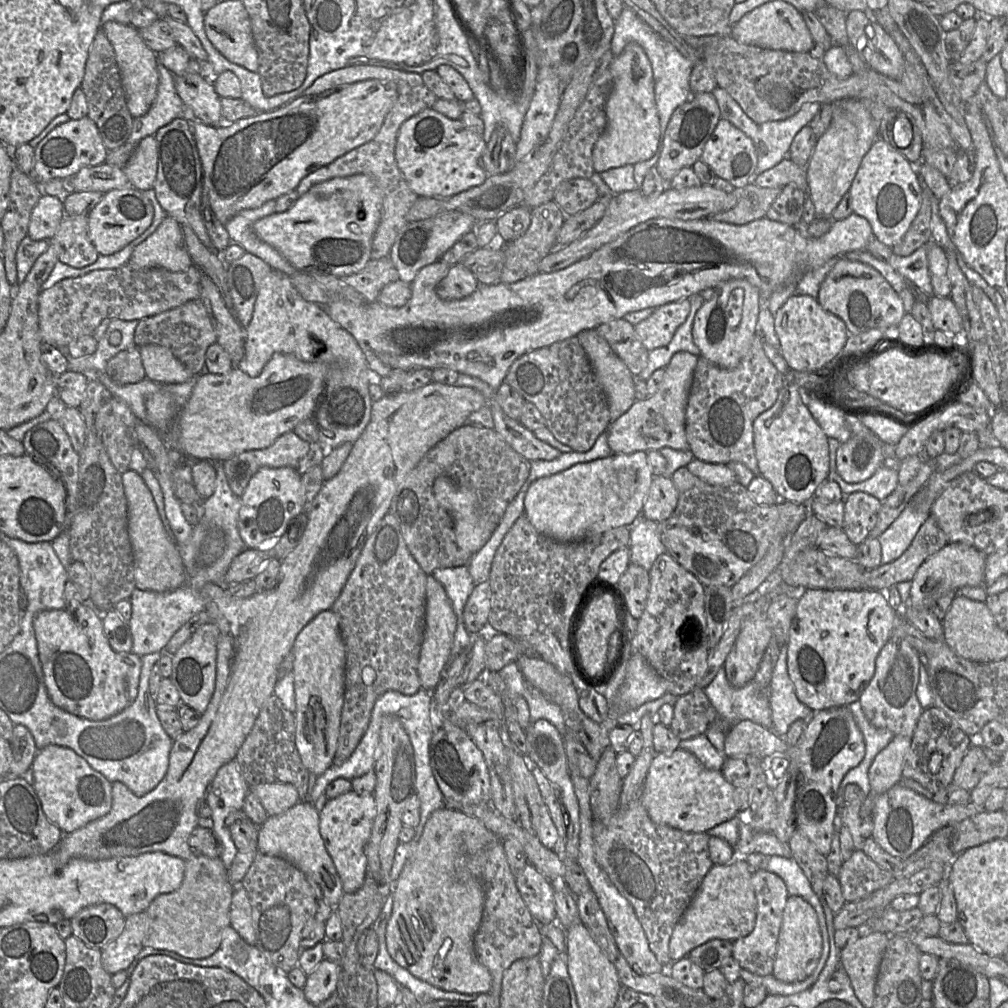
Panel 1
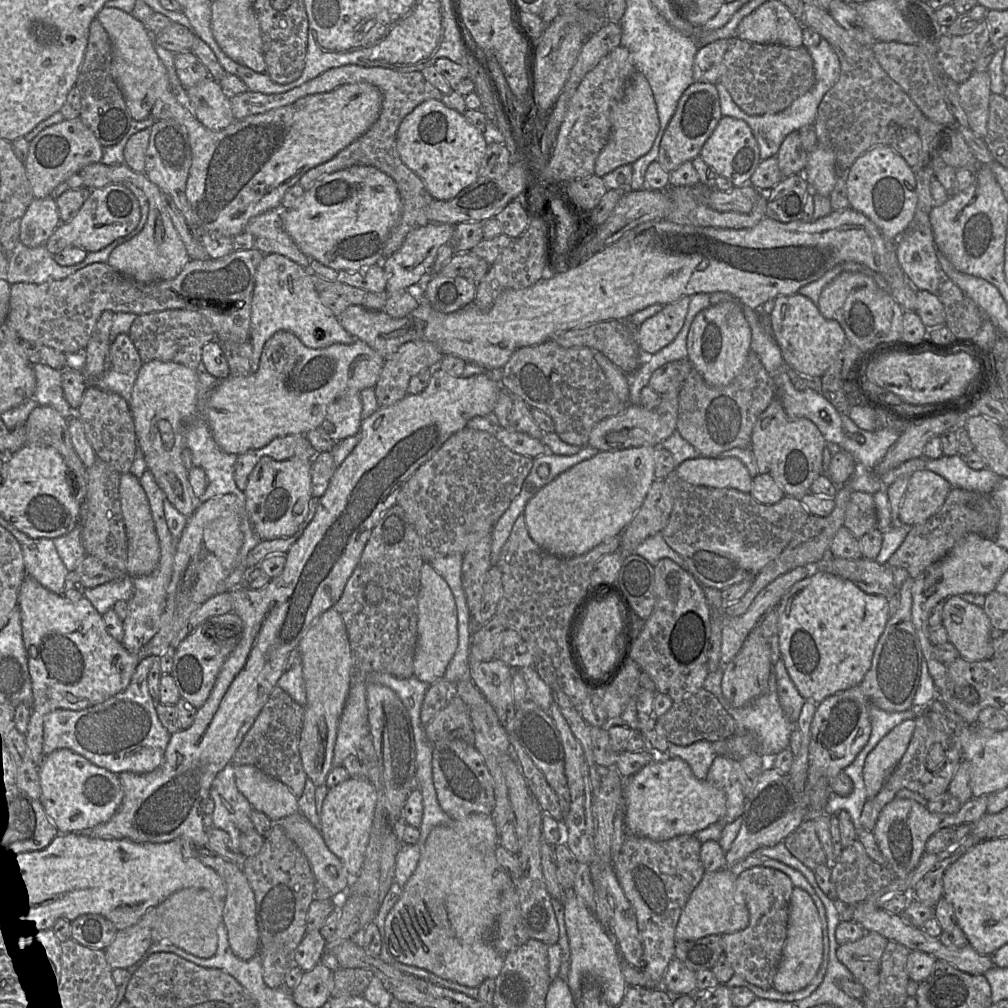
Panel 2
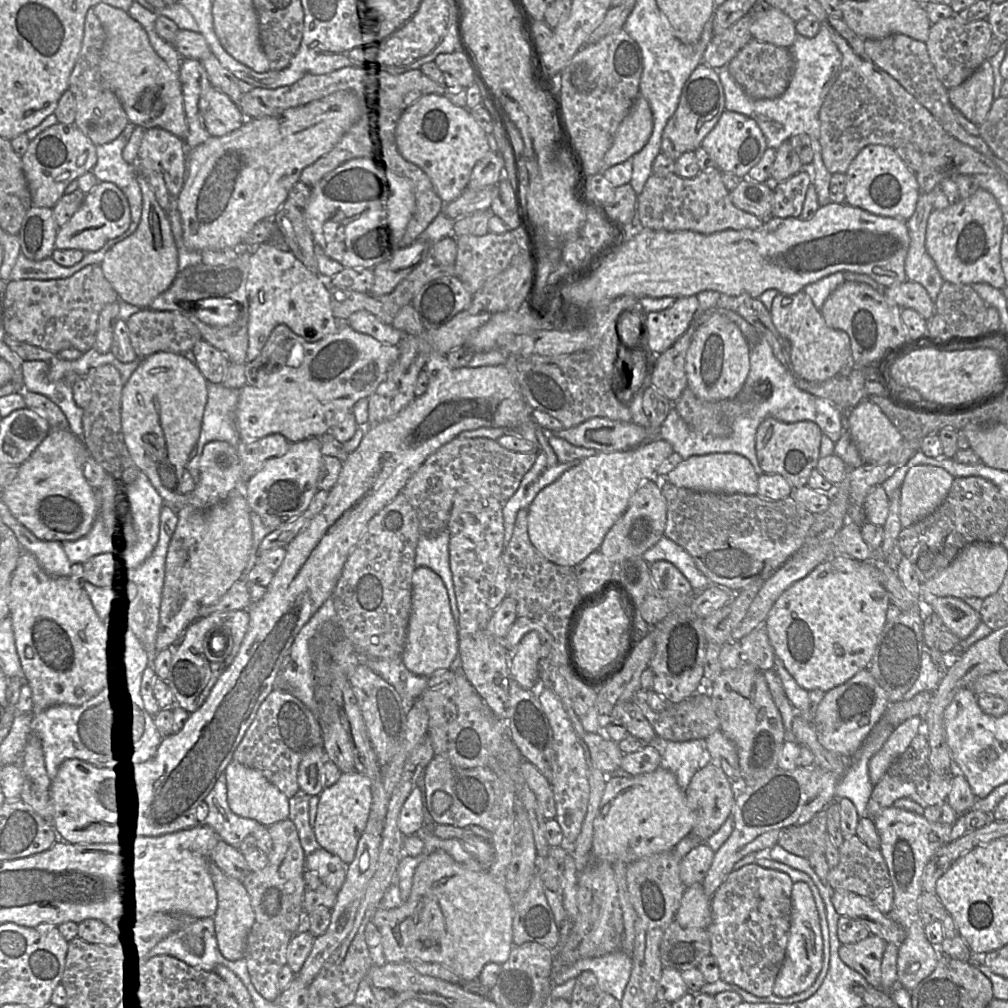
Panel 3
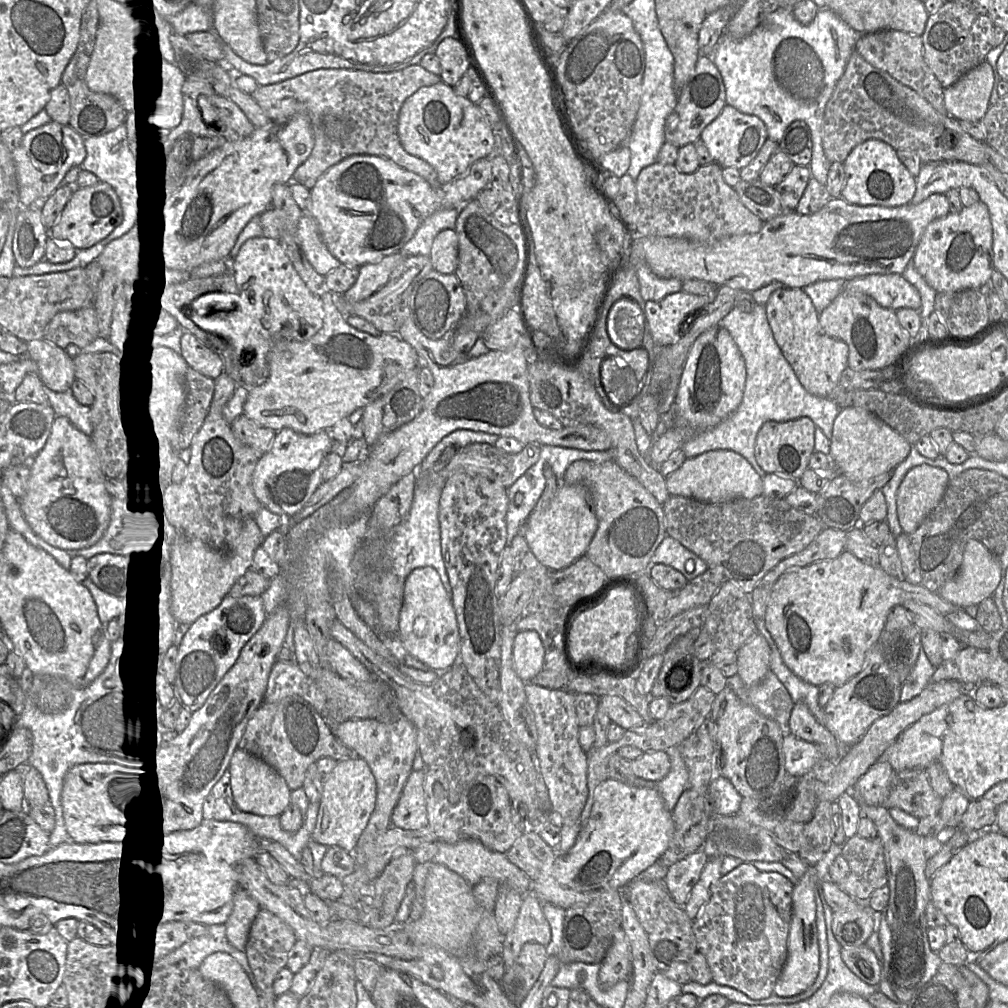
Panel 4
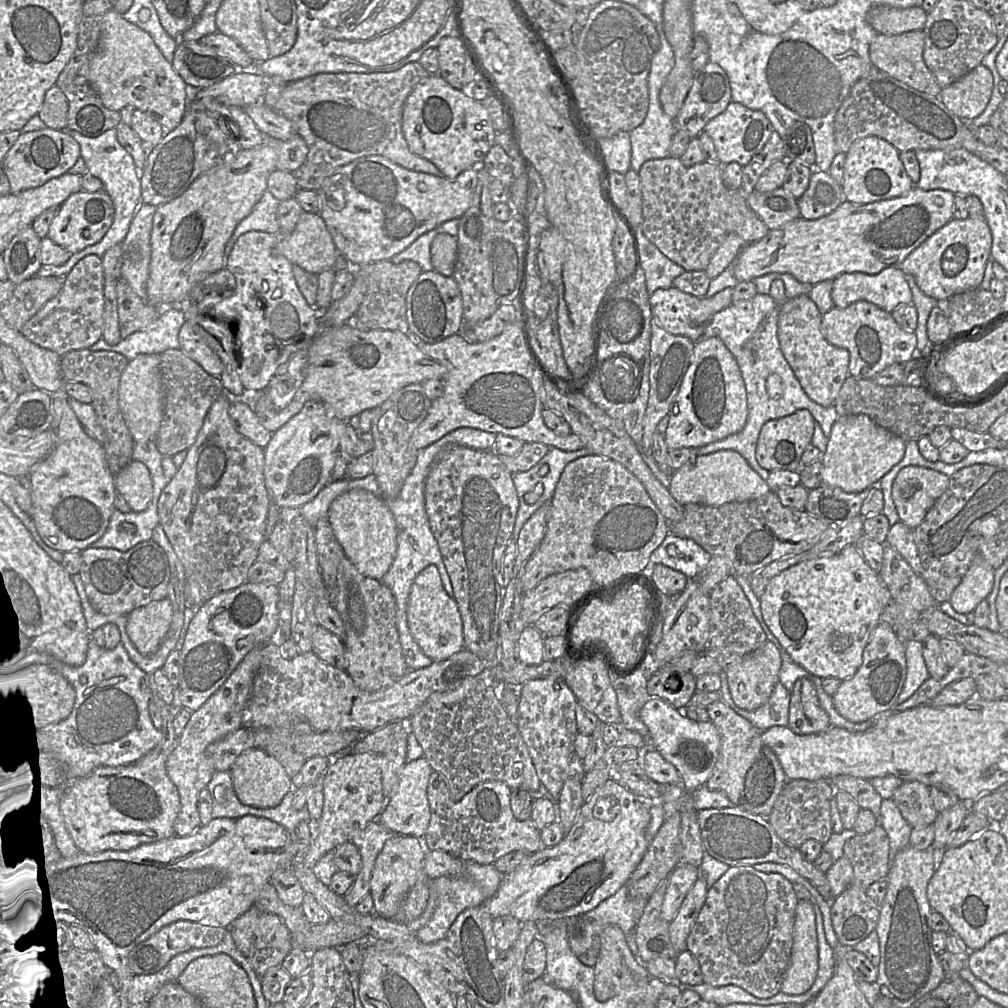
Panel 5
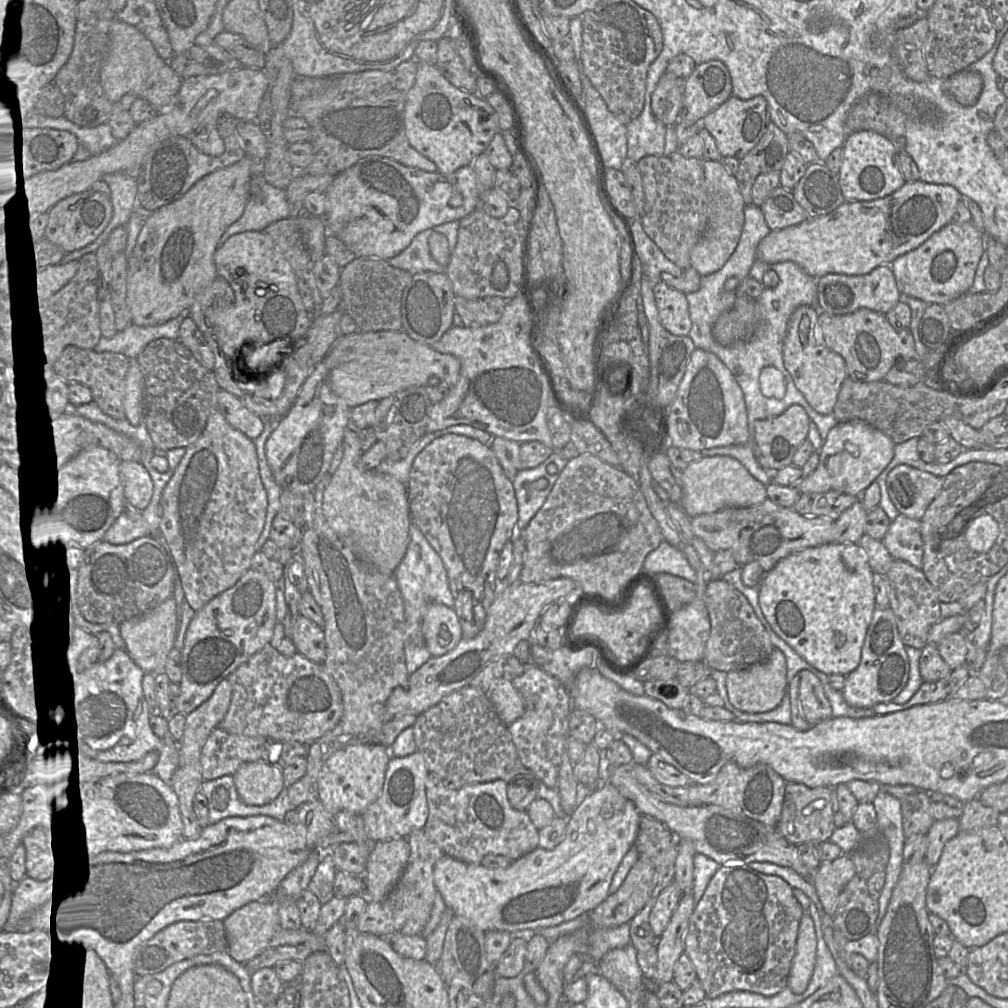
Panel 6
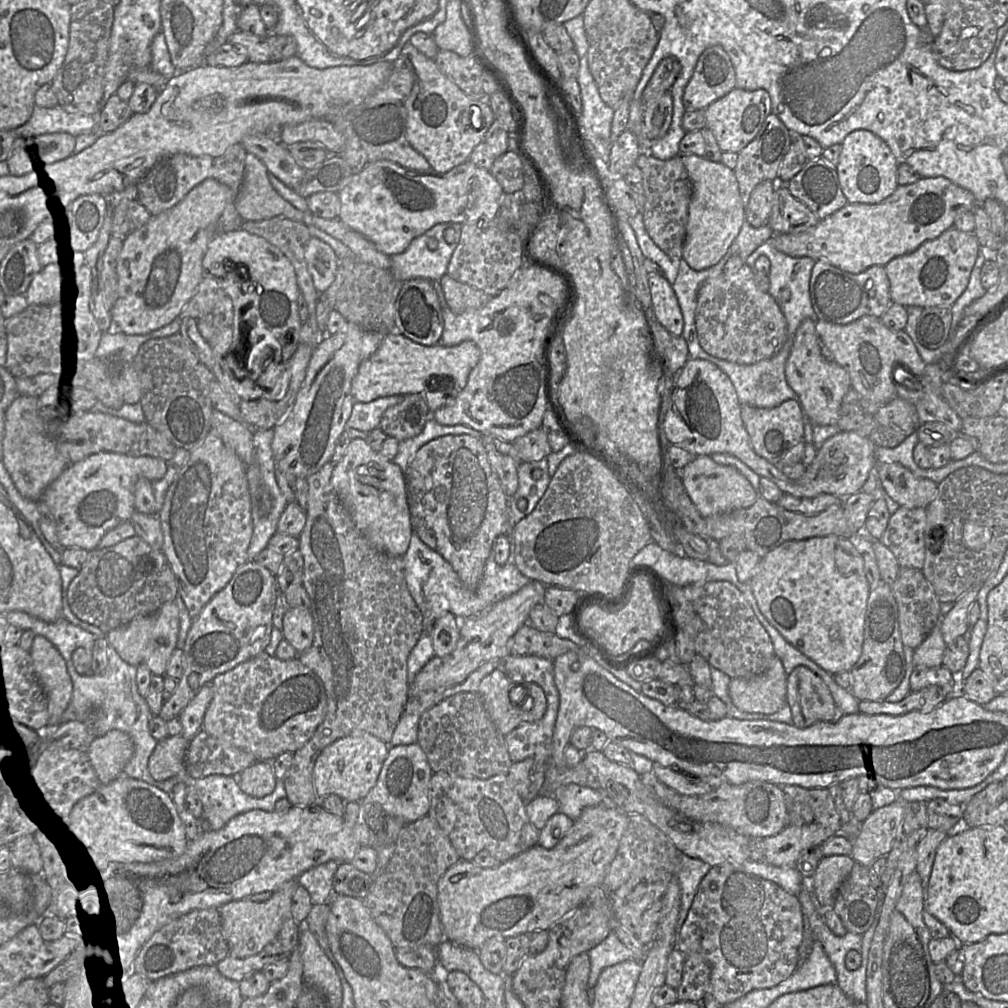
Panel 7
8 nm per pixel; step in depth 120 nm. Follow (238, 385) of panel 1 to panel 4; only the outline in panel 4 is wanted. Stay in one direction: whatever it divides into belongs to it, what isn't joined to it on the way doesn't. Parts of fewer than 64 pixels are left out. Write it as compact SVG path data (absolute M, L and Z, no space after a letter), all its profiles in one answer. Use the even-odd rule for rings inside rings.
M324 290L320 297L323 302L322 328L307 341L275 342L268 354L268 380L258 387L248 389L244 415L262 427L274 431L290 428L305 435L330 431L337 422L348 418L356 409L365 408L402 381L409 371L420 367L415 349L397 334L382 333L372 336L359 331L348 324L347 317L335 305L331 291Z

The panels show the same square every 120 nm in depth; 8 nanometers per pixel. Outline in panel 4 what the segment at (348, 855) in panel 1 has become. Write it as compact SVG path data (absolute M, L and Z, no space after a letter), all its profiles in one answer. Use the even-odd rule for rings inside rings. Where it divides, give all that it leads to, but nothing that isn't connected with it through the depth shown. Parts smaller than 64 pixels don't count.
M354 757L338 761L332 772L323 777L323 793L312 839L327 847L338 846L353 853L374 811L376 793L375 777L364 759Z

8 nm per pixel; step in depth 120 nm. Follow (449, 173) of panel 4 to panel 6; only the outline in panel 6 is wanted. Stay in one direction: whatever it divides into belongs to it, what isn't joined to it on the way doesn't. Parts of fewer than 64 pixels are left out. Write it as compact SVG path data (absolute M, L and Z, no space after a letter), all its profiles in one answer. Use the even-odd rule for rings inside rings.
M417 61L415 82L406 97L404 127L411 147L432 161L437 167L437 172L442 175L450 175L462 167L471 166L474 159L485 152L495 134L500 132L498 116L485 98L456 88L435 64L423 61Z

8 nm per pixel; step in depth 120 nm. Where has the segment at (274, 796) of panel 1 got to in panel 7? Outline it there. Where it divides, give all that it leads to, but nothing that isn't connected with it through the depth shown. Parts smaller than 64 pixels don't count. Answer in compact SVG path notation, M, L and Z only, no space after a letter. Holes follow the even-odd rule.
M259 761L246 768L236 777L240 789L254 798L263 798L271 794L276 786L272 763Z

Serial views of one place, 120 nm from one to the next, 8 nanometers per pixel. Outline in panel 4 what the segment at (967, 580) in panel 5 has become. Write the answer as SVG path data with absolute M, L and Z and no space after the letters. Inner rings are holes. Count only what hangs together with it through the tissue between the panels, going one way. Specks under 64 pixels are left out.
M970 539L958 573L939 590L940 596L964 610L992 597L1001 580L999 556L980 541Z

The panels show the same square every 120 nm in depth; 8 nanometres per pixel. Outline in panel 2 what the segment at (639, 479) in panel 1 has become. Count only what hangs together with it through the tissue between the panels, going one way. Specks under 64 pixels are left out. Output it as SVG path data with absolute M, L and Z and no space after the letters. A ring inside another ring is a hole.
M643 446L615 452L599 452L561 473L526 504L524 516L531 539L552 555L571 558L587 553L608 538L621 535L640 509L655 480L656 450L657 447Z

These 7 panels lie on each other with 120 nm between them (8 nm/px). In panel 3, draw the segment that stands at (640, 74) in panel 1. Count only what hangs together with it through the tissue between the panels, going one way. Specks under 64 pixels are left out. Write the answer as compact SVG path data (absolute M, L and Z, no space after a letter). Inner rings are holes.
M641 95L620 123L613 142L604 155L604 168L620 164L639 152L653 130L653 116L648 101Z

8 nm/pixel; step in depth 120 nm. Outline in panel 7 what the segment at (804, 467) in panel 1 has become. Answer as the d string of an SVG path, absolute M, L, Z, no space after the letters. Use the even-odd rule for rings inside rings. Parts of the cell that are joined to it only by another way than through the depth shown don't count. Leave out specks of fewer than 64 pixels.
M789 399L774 408L757 408L749 405L740 405L740 407L741 418L753 450L773 465L780 466L784 455L803 441L805 415L799 401Z

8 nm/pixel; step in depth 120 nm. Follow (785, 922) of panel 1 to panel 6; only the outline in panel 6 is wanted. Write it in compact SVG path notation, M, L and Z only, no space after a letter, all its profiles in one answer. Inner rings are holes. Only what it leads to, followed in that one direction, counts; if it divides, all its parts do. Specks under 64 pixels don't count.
M803 911L798 929L795 955L786 986L795 994L802 994L807 989L816 962L817 946L814 923L809 913Z

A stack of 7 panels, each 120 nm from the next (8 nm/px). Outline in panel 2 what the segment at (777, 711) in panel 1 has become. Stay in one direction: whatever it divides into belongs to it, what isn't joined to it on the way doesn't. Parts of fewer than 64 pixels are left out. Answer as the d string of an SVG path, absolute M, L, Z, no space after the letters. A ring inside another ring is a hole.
M781 657L774 665L773 672L776 675L778 698L784 716L790 722L797 723L806 699L800 695L791 680Z

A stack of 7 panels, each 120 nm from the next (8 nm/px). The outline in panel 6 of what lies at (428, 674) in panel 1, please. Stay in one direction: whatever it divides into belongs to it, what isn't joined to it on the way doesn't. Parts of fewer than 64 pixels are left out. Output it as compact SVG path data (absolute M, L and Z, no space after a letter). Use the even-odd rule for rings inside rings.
M431 603L422 619L421 634L431 656L452 651L462 639L461 625L454 608Z

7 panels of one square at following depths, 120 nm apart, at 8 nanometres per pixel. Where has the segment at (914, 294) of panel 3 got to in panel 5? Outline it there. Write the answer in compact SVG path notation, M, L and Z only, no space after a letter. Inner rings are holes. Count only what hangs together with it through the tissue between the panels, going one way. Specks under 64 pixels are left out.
M890 266L874 275L861 272L839 275L832 281L831 298L837 308L863 300L891 313L900 305L911 304L912 292L904 272Z

